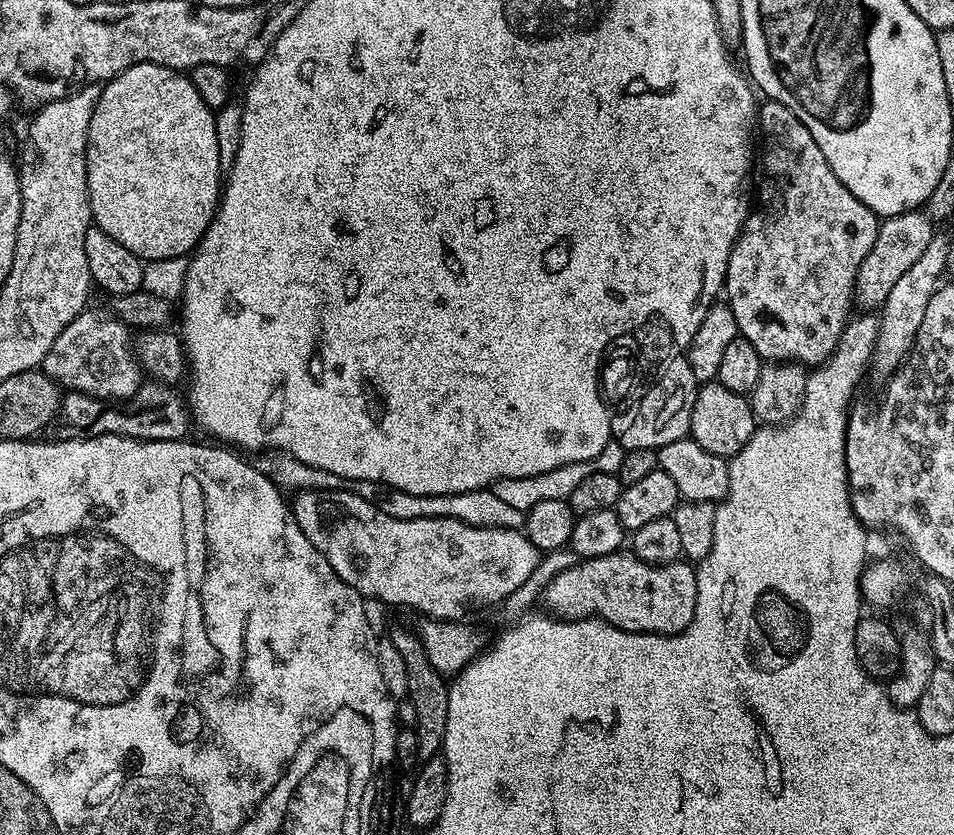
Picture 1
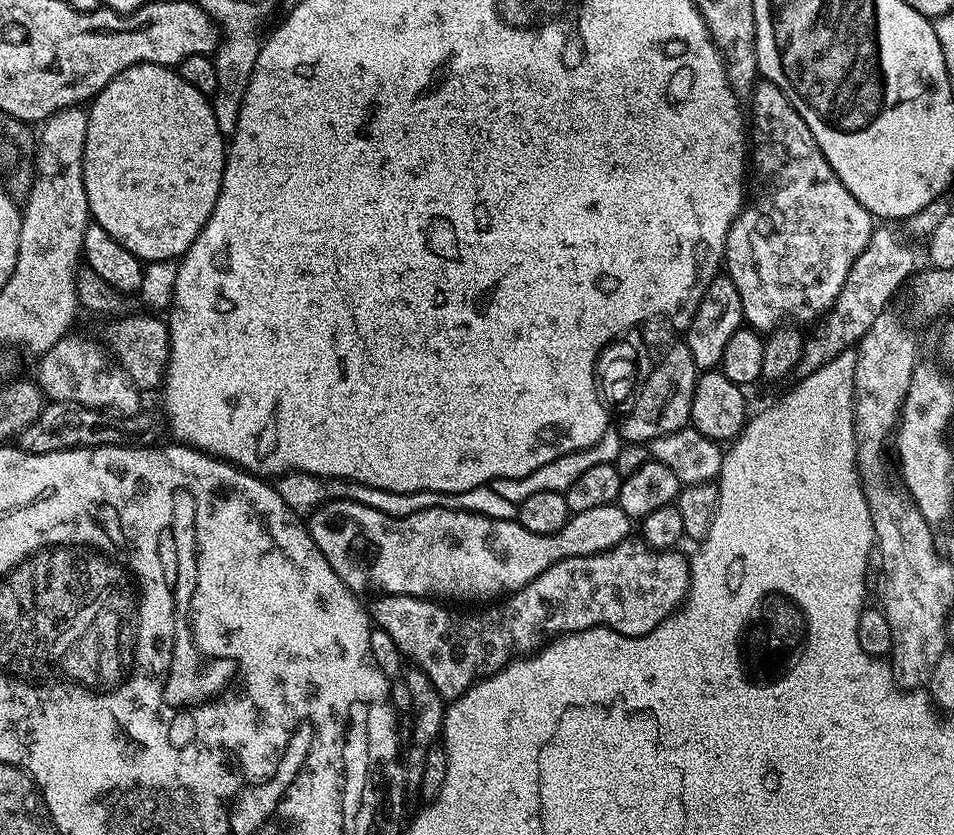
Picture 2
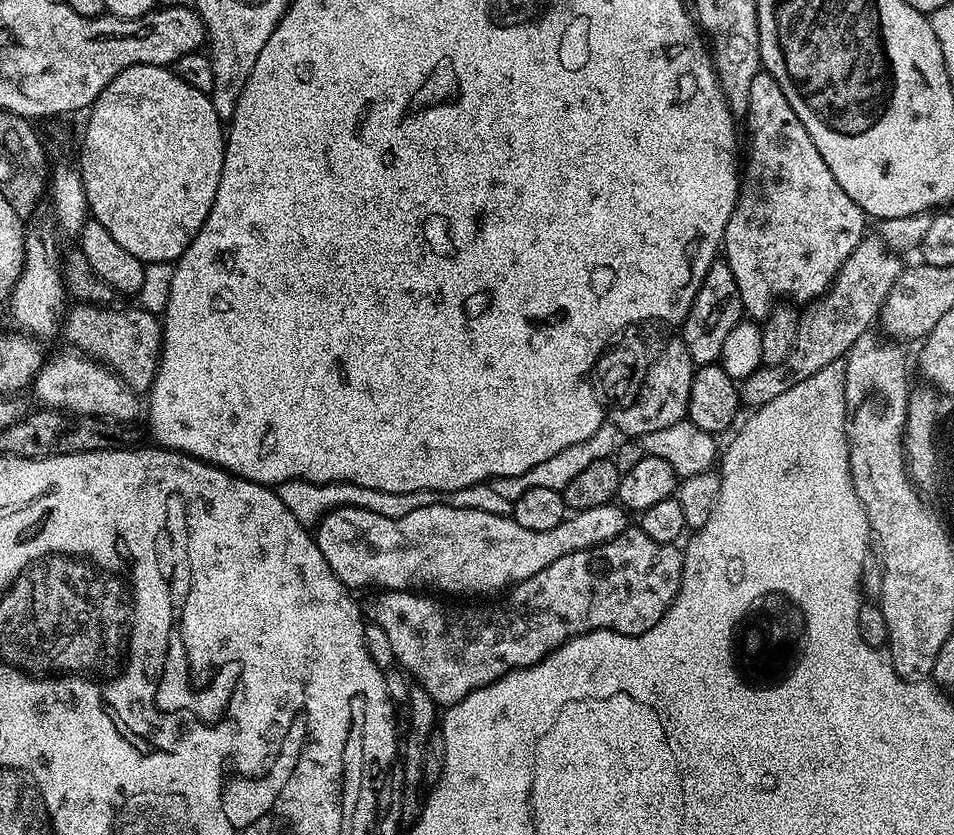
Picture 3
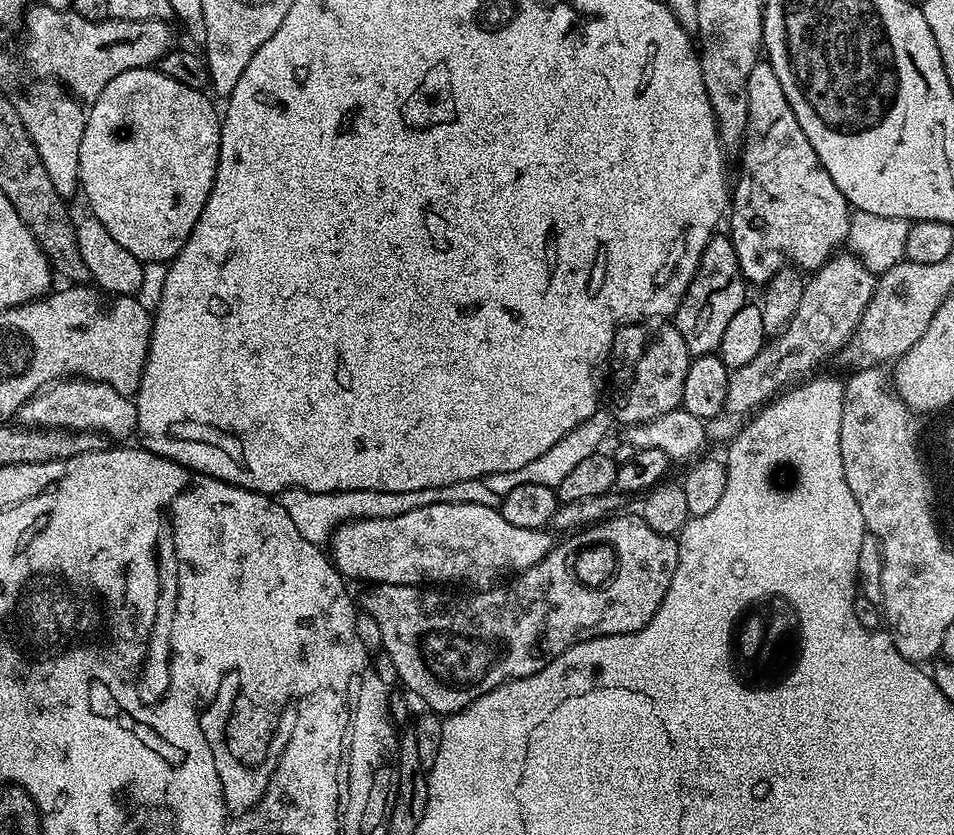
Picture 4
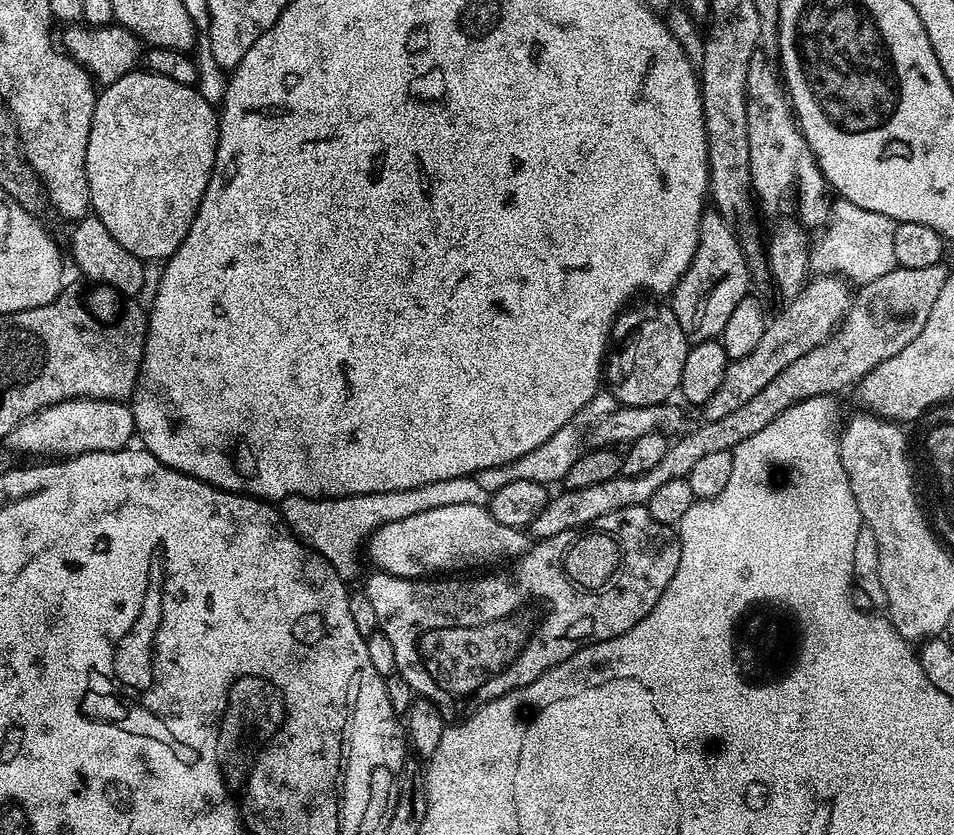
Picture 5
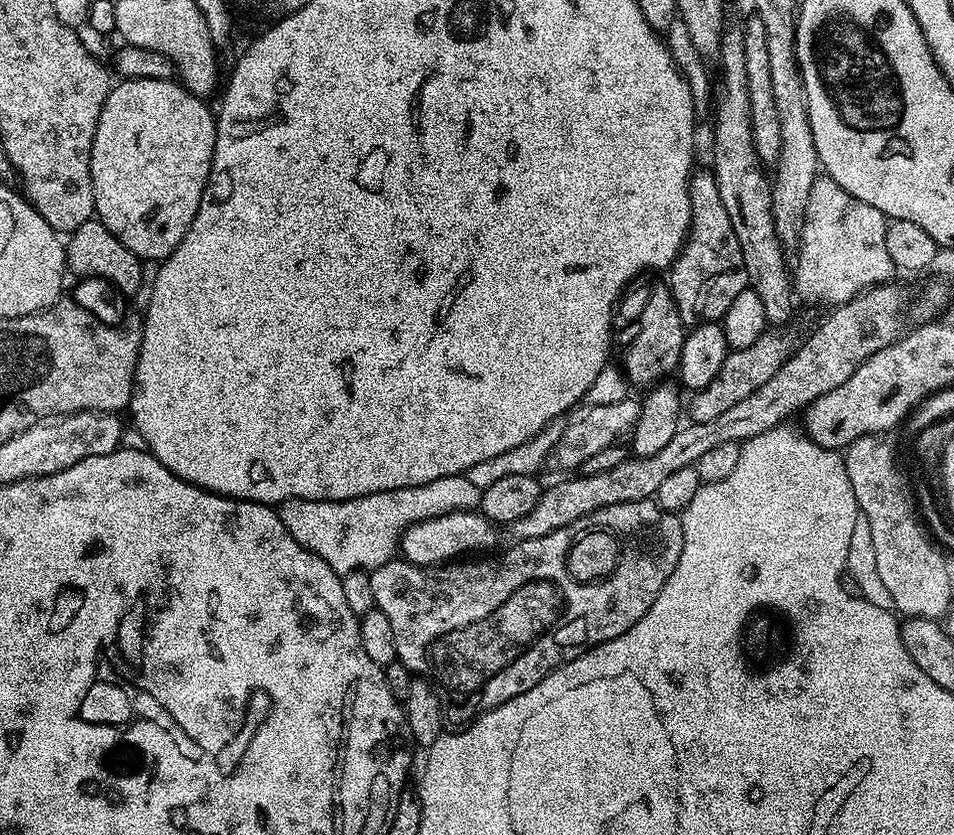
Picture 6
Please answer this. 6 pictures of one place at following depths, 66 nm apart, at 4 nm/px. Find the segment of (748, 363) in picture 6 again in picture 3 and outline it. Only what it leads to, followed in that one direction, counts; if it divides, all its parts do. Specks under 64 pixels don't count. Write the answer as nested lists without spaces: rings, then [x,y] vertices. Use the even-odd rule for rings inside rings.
[[[872,234],[865,235],[857,248],[850,254],[850,258],[846,258],[846,262],[838,270],[836,279],[832,281],[832,287],[824,293],[821,299],[809,303],[806,308],[808,313],[803,313],[800,316],[798,334],[788,359],[782,364],[761,366],[758,370],[754,370],[754,374],[750,374],[739,385],[741,401],[747,407],[749,404],[749,409],[760,408],[766,402],[778,398],[778,394],[790,390],[790,386],[810,378],[810,374],[818,374],[818,370],[822,370],[822,366],[830,366],[830,362],[847,357],[854,342],[858,342],[858,338],[862,338],[862,334],[873,327],[871,324],[877,323],[880,310],[886,302],[886,294],[890,292],[890,286],[894,286],[894,282],[900,277],[902,271],[900,260],[901,257],[893,254],[884,245],[883,240]]]

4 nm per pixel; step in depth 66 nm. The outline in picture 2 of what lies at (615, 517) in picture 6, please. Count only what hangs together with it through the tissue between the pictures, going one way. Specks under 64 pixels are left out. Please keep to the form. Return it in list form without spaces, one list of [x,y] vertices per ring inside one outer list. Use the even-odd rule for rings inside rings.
[[[629,538],[623,540],[618,546],[614,546],[605,552],[599,552],[593,556],[575,556],[574,558],[566,558],[554,562],[554,566],[550,566],[546,570],[542,570],[542,574],[538,574],[538,578],[531,580],[526,586],[522,586],[522,590],[511,593],[500,608],[494,608],[488,612],[472,612],[467,616],[467,611],[453,610],[451,607],[445,606],[443,603],[433,600],[426,600],[418,596],[386,596],[377,595],[373,604],[370,604],[370,619],[375,627],[382,629],[386,634],[390,634],[390,638],[394,638],[394,646],[398,646],[398,650],[405,656],[415,667],[422,669],[430,678],[430,682],[434,682],[434,690],[438,690],[438,694],[445,700],[451,702],[456,697],[461,696],[468,689],[469,685],[475,683],[476,680],[491,674],[501,668],[513,657],[512,644],[526,650],[530,644],[535,645],[543,632],[552,632],[548,634],[567,634],[569,632],[581,632],[587,628],[609,628],[623,636],[645,636],[647,632],[652,632],[659,624],[663,624],[669,616],[673,615],[688,599],[688,587],[690,586],[690,578],[692,570],[690,560],[687,555],[683,556],[680,550],[655,551],[648,547],[640,538]]]

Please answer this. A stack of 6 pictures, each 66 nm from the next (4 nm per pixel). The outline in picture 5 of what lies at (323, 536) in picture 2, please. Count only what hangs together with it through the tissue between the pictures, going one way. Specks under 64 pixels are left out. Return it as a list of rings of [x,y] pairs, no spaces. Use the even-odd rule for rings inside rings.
[[[485,505],[438,506],[434,510],[422,510],[422,514],[410,514],[410,518],[398,518],[398,522],[386,522],[374,530],[366,541],[366,556],[376,563],[377,569],[392,576],[418,580],[432,578],[437,574],[460,574],[463,568],[476,568],[479,564],[496,564],[499,560],[511,561],[517,556],[523,556],[530,547],[529,537],[524,535],[519,528],[502,526],[498,518],[489,514]]]

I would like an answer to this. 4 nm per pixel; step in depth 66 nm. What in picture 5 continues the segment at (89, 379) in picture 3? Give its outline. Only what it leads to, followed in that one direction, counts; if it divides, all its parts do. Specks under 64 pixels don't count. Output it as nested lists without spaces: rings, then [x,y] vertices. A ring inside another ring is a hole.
[[[83,396],[51,404],[18,422],[18,426],[10,430],[6,444],[13,453],[29,452],[30,455],[36,456],[32,458],[67,458],[80,456],[84,452],[116,452],[119,448],[129,447],[135,436],[136,423],[132,417],[131,407],[127,403],[118,400],[95,400]]]

